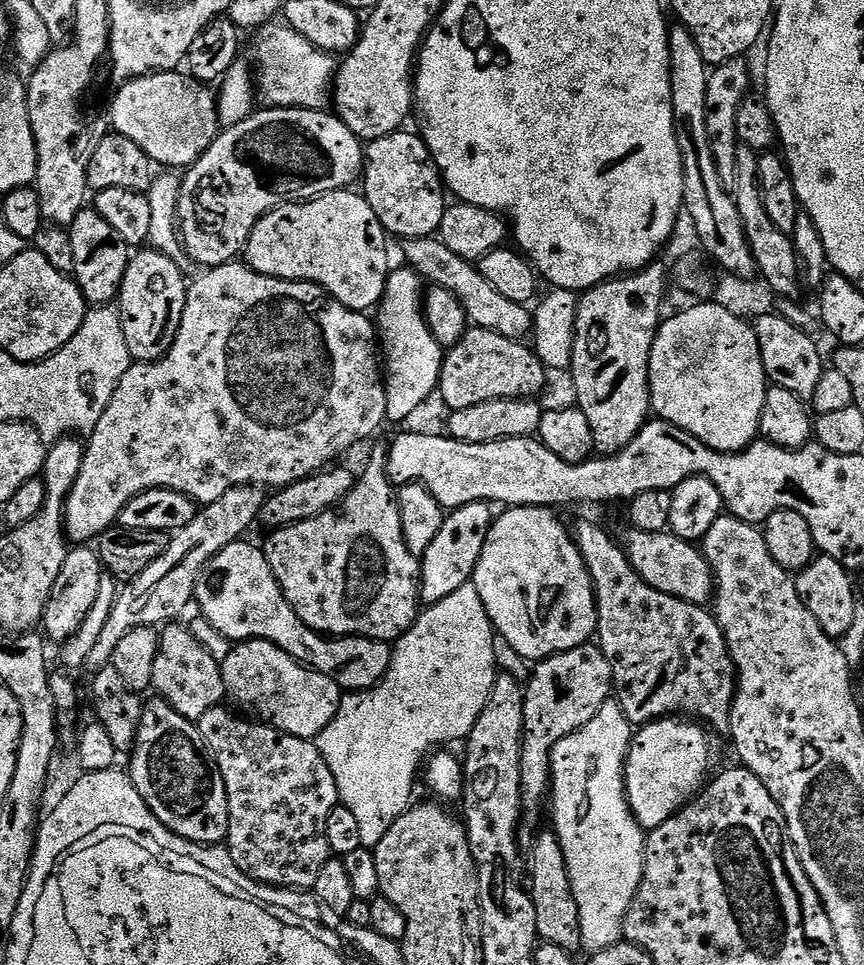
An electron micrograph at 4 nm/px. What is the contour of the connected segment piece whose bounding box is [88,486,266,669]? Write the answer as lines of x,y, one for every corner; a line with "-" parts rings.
259,486
226,490
218,502
203,505
197,511
194,522
190,526
182,526
182,530
171,533
172,541
166,546
166,554
158,558
158,562
150,562
142,574
127,581
119,589
114,610
110,610
110,618
106,626
102,626
102,635
98,637
94,650
90,650
88,664
93,669
103,668
109,663
118,642
130,630
164,626
169,622
181,619
180,615
193,603
196,594
196,583
204,573
204,567
226,546
245,535
244,531
253,523
257,523
260,511
266,499
265,489

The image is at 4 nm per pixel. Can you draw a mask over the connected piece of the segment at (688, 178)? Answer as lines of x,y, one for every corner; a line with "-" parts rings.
673,23
668,29
670,42
670,86
672,87
672,109
676,119
676,137
684,163
684,206
686,216
696,223
696,236
700,244
721,264
729,276
753,279
757,275
756,259
752,243
748,241
749,229
736,204
736,197
725,188
718,174
718,166
712,153
712,143
706,130
706,86
710,66
694,42
694,34
686,25

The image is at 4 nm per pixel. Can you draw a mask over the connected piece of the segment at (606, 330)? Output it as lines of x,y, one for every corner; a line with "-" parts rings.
653,262
648,267
641,268
639,272
629,272
623,276
603,280
601,284
587,289
579,297
572,338
570,373
572,372
572,384
576,387
575,403
590,422
597,453
621,452
650,419
652,412
652,395
648,389
650,350
654,346
656,332
662,323
660,303
664,300
668,280
670,284
669,269
667,272
660,262

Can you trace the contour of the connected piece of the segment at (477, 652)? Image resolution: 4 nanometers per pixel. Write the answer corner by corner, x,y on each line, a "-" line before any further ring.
467,584
462,590
454,590
454,594
442,598
442,602
427,605
416,617
412,628
395,641
392,661
383,680
365,692
347,693
330,726
316,737
316,748
322,758
326,758
330,774
334,774
340,803
356,815
365,848
375,850
378,842
386,838
386,830
390,830
390,826
408,811
414,800
412,787
416,784
416,767
425,763
429,753
437,746
448,746
451,740
467,741
474,730
474,722
478,722
492,697
498,675
496,644
497,637
476,587

